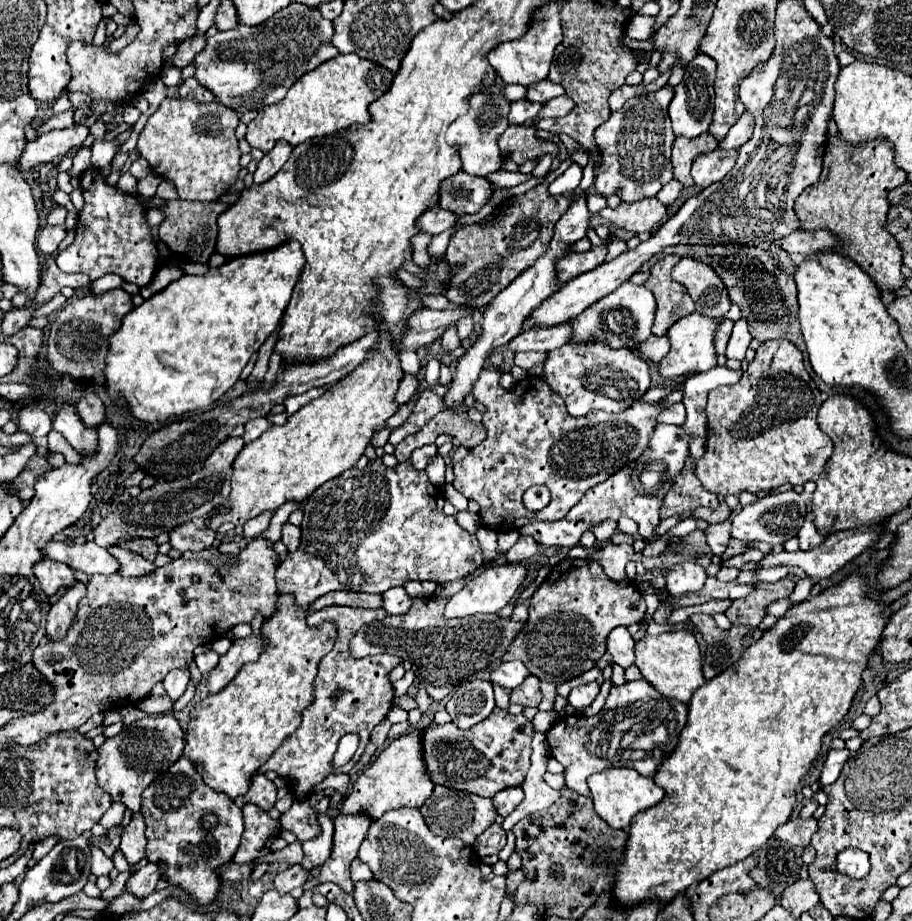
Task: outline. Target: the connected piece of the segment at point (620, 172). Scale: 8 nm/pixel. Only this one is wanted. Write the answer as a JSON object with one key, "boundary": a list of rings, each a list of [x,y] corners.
{"boundary":[[[664,86],[656,92],[636,96],[626,108],[612,112],[610,120],[594,132],[594,144],[602,150],[602,166],[596,172],[594,188],[600,196],[616,194],[622,202],[638,202],[656,196],[658,190],[672,180],[670,148],[674,142],[672,124],[668,120],[668,104],[674,88]]]}

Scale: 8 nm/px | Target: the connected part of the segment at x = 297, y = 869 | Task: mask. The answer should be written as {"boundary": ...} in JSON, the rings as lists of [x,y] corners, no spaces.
{"boundary":[[[294,864],[288,870],[278,872],[278,876],[272,882],[272,888],[280,894],[288,894],[290,890],[294,890],[298,886],[304,886],[306,880],[308,880],[308,872],[304,872],[304,868],[300,864]]]}

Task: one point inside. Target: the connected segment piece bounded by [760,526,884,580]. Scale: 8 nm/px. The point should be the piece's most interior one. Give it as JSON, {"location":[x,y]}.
{"location":[822,562]}

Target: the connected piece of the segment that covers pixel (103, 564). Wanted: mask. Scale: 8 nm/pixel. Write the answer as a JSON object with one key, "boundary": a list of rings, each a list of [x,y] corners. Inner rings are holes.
{"boundary":[[[52,540],[44,548],[44,554],[52,560],[68,564],[74,570],[82,570],[88,576],[94,576],[94,574],[110,576],[120,570],[120,562],[114,556],[110,556],[110,552],[106,548],[100,548],[94,542],[68,546],[66,542]]]}

